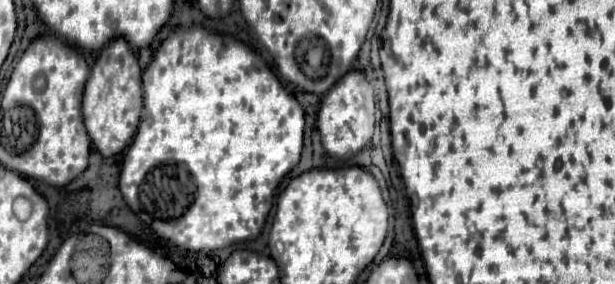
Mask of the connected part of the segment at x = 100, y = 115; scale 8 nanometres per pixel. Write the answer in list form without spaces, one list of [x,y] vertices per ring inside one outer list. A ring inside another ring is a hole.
[[[117,38],[109,42],[109,46],[103,48],[103,52],[99,54],[83,94],[83,120],[93,148],[105,158],[119,156],[135,136],[141,118],[141,108],[143,90],[137,56],[123,38]]]

